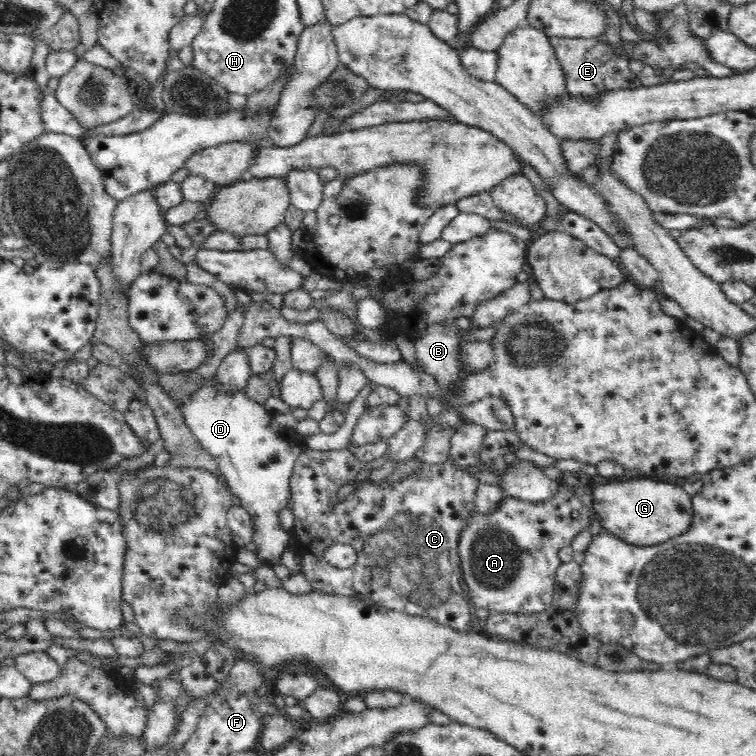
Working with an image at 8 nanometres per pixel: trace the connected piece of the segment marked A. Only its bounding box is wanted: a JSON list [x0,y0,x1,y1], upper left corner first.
[458,483,592,614]

